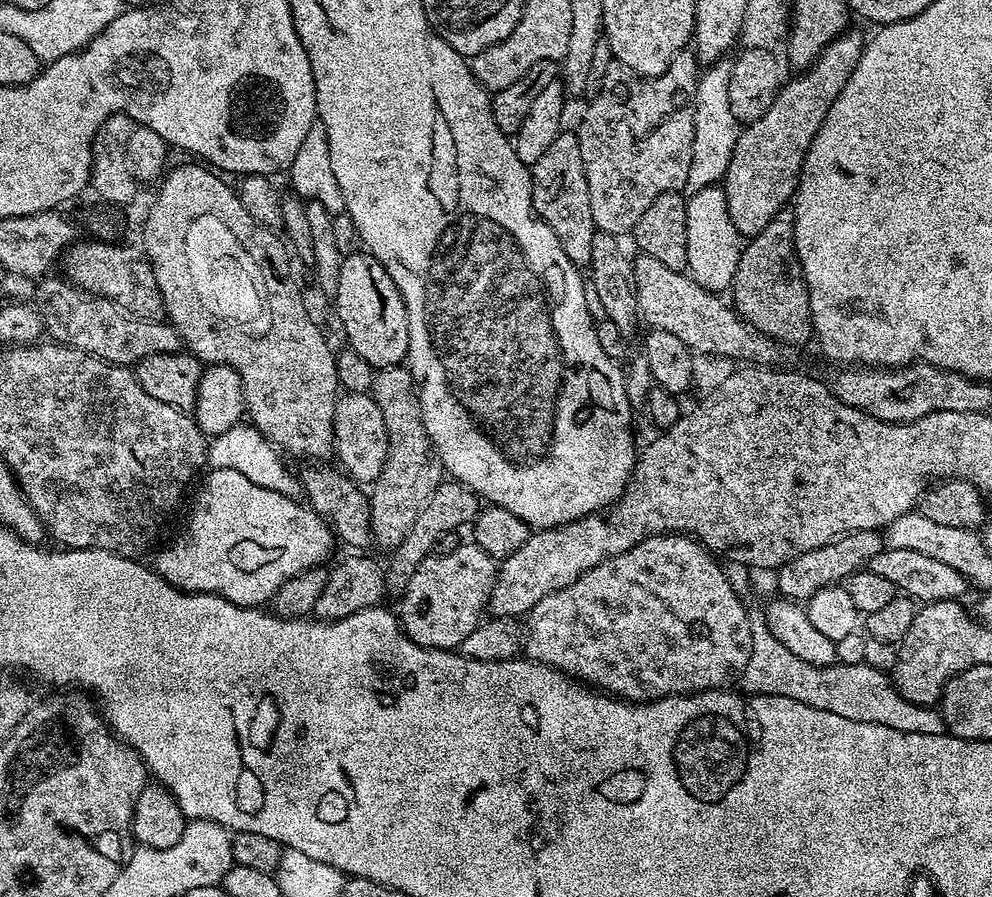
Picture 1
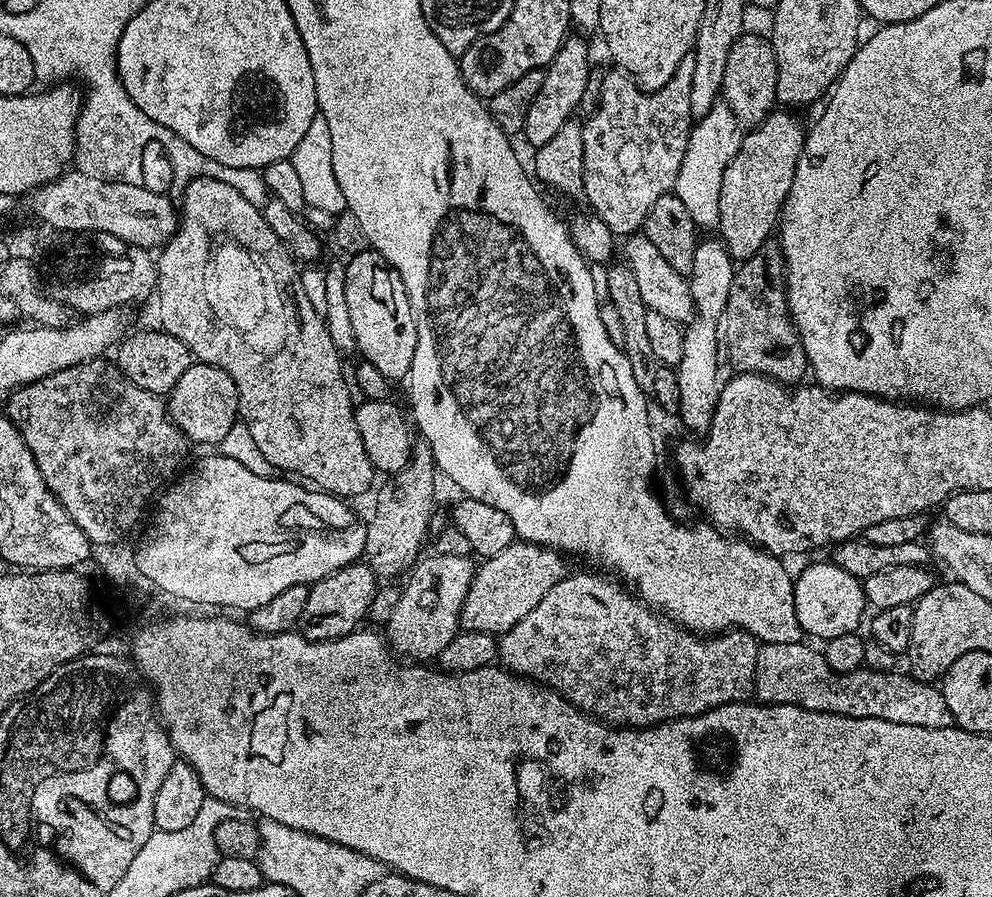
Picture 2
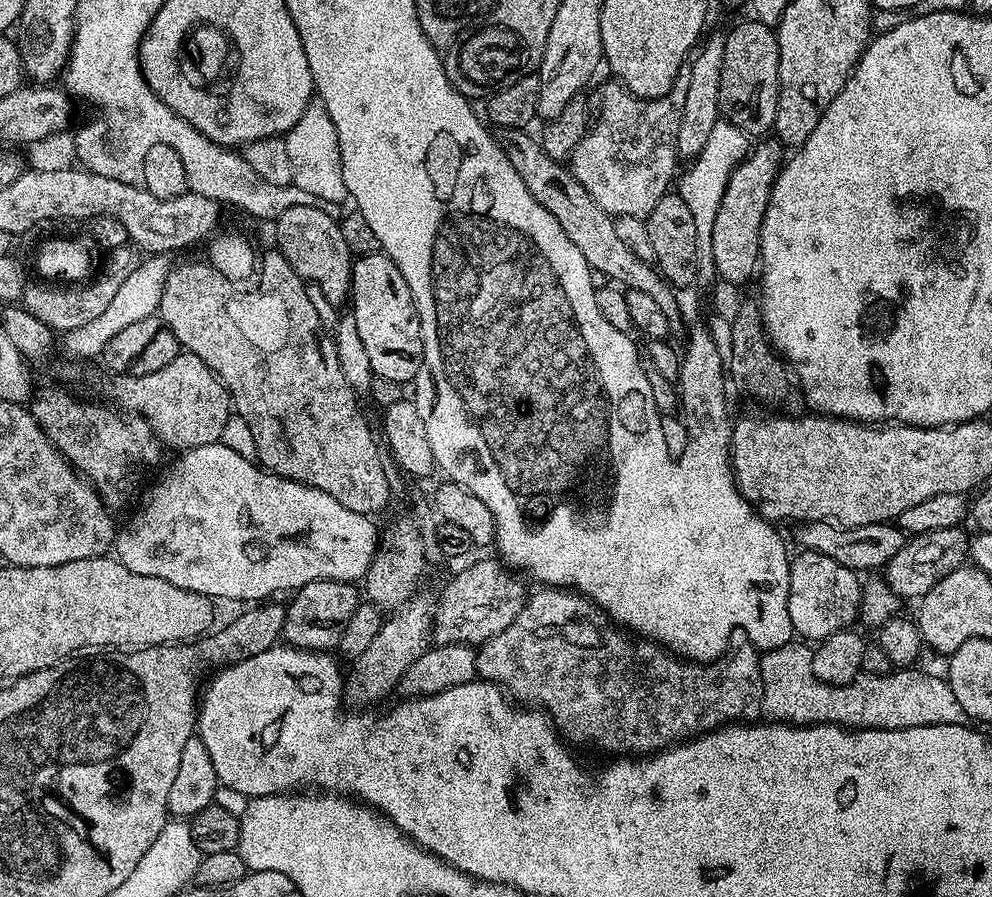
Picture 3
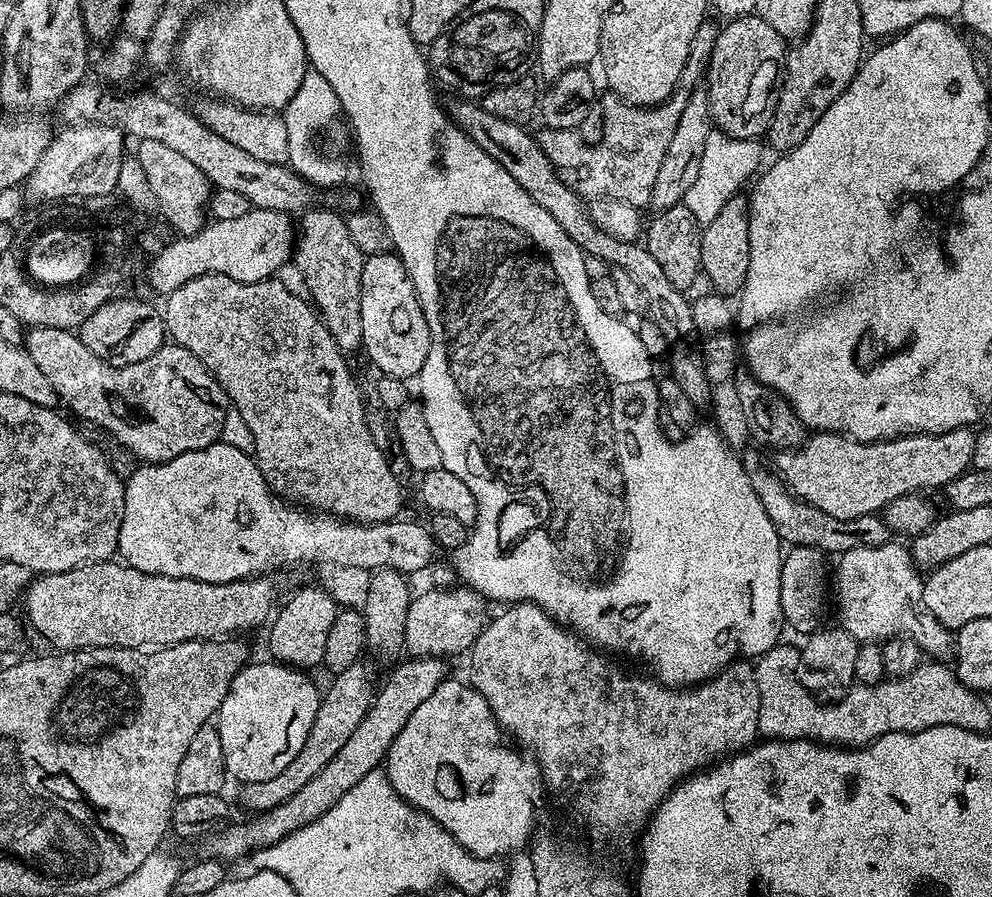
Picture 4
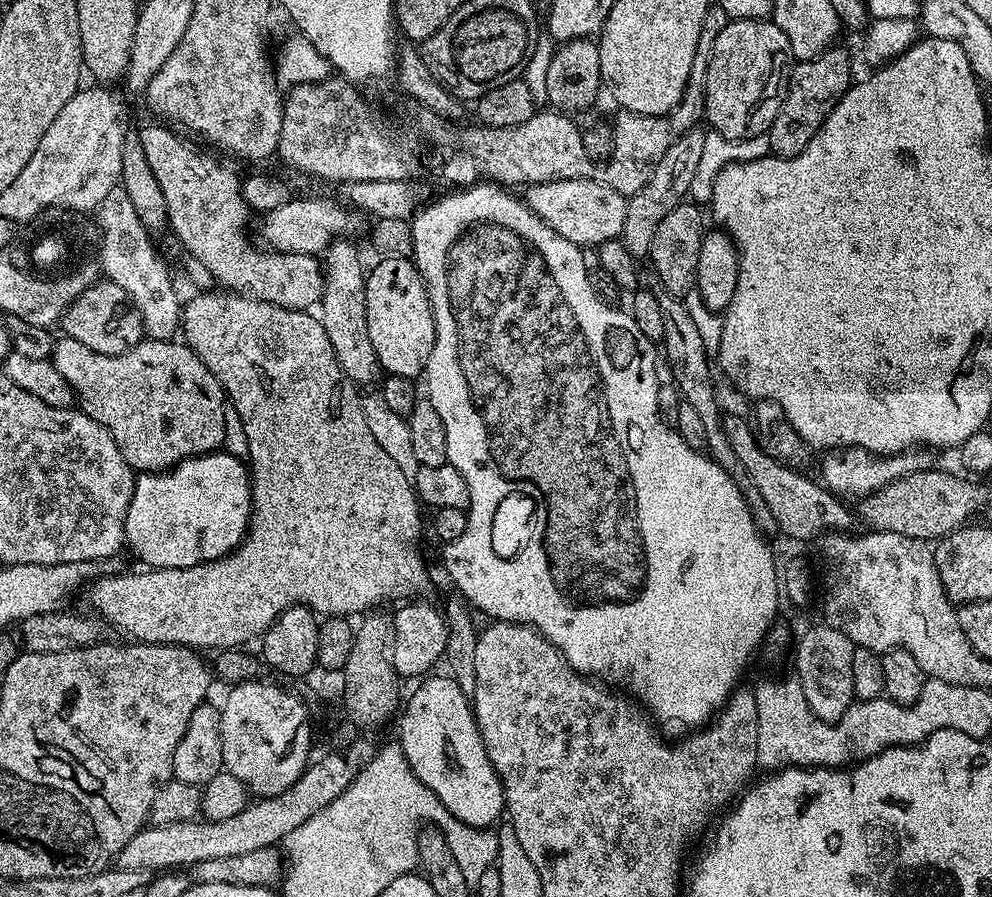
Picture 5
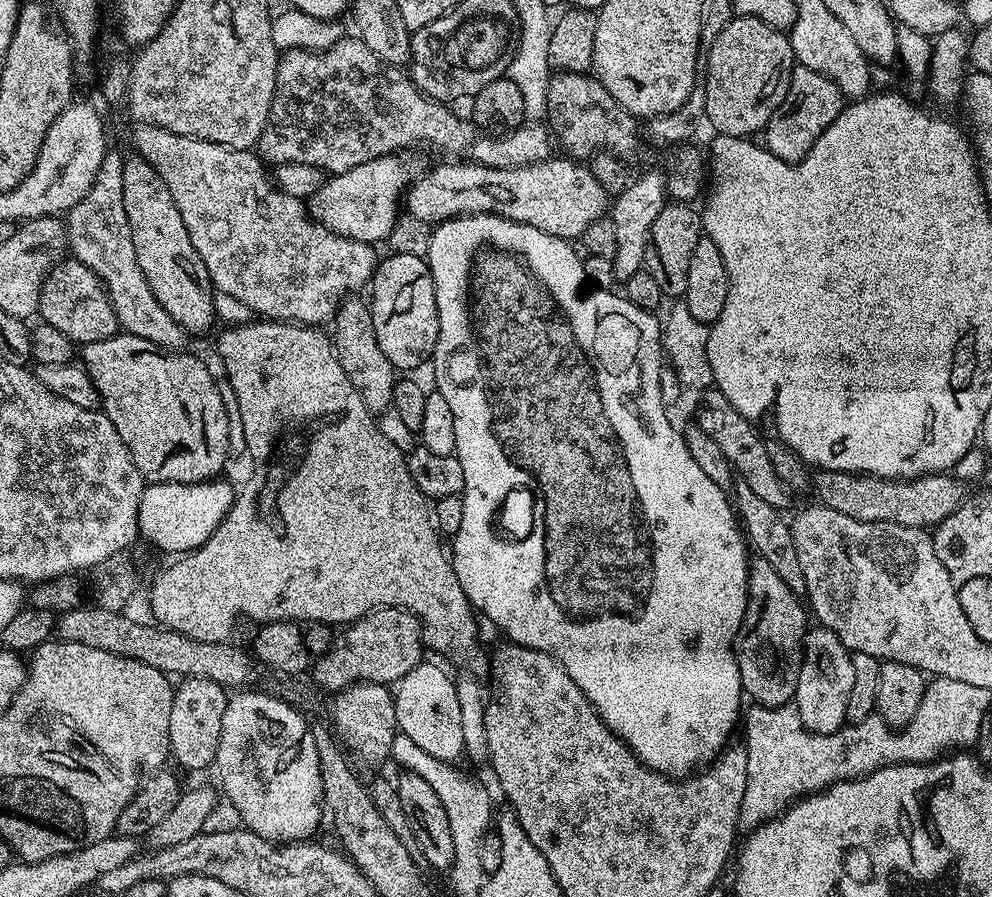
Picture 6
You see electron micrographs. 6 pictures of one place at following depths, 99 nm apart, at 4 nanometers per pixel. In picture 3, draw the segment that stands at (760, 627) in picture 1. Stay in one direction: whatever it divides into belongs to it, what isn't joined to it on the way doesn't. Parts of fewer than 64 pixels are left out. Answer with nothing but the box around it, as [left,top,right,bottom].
[760,642,969,730]

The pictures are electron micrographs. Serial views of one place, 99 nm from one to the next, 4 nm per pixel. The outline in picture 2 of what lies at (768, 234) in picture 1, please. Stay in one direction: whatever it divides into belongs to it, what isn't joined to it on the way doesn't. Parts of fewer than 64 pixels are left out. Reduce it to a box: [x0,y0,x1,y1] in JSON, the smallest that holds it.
[720,239,809,386]

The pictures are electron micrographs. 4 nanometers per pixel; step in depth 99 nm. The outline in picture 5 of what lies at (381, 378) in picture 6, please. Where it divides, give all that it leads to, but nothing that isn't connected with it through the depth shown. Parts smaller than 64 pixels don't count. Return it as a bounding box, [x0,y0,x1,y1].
[318,238,382,386]

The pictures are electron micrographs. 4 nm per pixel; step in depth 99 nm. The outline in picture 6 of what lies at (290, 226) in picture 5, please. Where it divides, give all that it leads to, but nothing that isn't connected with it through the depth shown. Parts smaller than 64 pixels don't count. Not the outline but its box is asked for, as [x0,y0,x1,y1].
[306,155,412,246]

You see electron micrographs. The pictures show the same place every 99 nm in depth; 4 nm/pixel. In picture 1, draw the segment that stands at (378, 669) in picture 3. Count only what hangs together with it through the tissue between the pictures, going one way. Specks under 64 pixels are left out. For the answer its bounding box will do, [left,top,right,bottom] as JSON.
[399,542,498,649]

